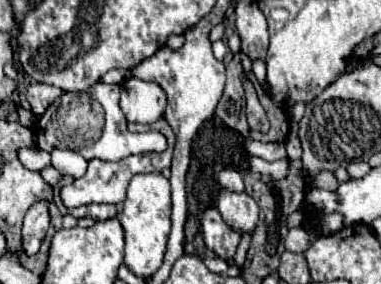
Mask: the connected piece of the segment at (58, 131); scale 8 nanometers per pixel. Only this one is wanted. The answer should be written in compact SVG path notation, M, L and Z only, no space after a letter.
M101 82L83 92L65 92L59 96L37 120L35 134L41 150L51 152L55 148L67 148L79 152L85 160L99 158L105 162L119 162L135 154L163 154L167 150L167 140L161 132L131 134L127 130L125 114L119 108L119 86Z

